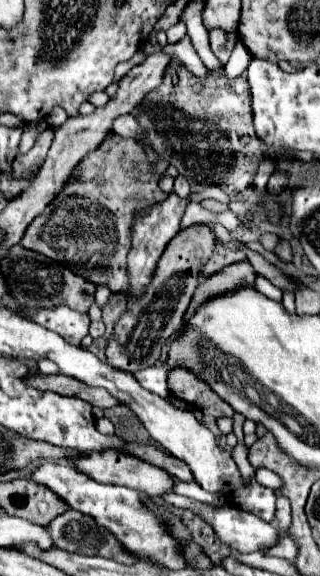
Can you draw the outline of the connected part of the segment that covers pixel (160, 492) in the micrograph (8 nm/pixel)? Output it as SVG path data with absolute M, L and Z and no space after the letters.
M103 450L103 452L91 452L91 454L81 454L79 458L73 460L73 464L77 466L79 472L85 472L87 476L91 476L97 482L103 484L117 484L117 486L127 486L133 488L137 492L145 492L149 498L161 498L167 492L173 492L173 484L175 480L161 468L151 466L149 462L143 462L135 456L123 454L121 450Z

